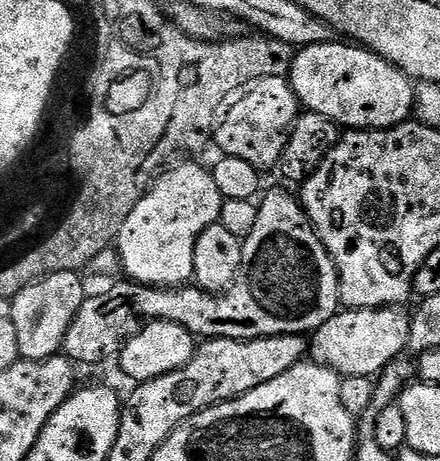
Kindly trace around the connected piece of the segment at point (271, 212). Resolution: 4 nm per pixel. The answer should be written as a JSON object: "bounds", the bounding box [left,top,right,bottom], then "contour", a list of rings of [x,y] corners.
{"bounds":[62,188,341,364],"contour":[[[272,188],[265,191],[258,200],[258,219],[254,222],[254,230],[244,237],[240,249],[242,262],[238,274],[230,287],[222,294],[205,292],[199,286],[153,287],[151,284],[123,282],[100,292],[97,296],[89,295],[84,301],[82,310],[70,322],[70,330],[66,330],[66,342],[62,349],[73,364],[96,364],[99,360],[108,360],[117,355],[124,347],[129,335],[128,320],[141,316],[141,321],[169,320],[178,322],[189,328],[197,338],[230,338],[231,340],[257,340],[267,336],[299,336],[311,334],[327,322],[331,316],[341,311],[340,275],[336,269],[334,258],[326,250],[326,246],[318,238],[312,228],[310,218],[304,213],[299,199],[292,196],[284,188]]]}

